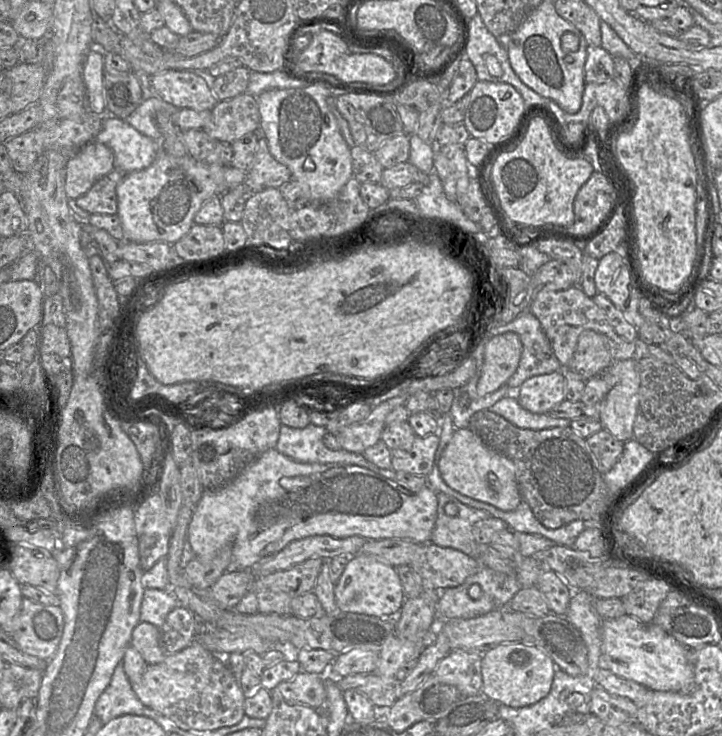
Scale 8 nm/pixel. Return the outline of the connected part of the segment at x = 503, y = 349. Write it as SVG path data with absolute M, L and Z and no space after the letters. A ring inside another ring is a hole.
M514 332L496 335L485 347L484 363L477 384L477 395L497 391L515 373L522 353L520 337Z

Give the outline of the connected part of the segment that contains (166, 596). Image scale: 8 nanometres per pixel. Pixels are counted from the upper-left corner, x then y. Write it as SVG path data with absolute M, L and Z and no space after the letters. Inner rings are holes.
M146 588L141 603L140 622L163 627L167 615L179 605L172 589Z

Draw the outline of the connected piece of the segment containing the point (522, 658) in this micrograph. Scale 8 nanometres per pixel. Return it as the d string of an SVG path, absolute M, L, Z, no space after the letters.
M522 642L499 644L482 655L481 694L498 704L513 708L533 705L549 694L555 667L552 659L536 646Z

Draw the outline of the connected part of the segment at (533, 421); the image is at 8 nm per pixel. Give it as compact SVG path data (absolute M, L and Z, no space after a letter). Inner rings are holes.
M504 397L489 410L520 429L543 430L570 427L572 420L554 418L549 414L535 414L525 410L514 397Z

